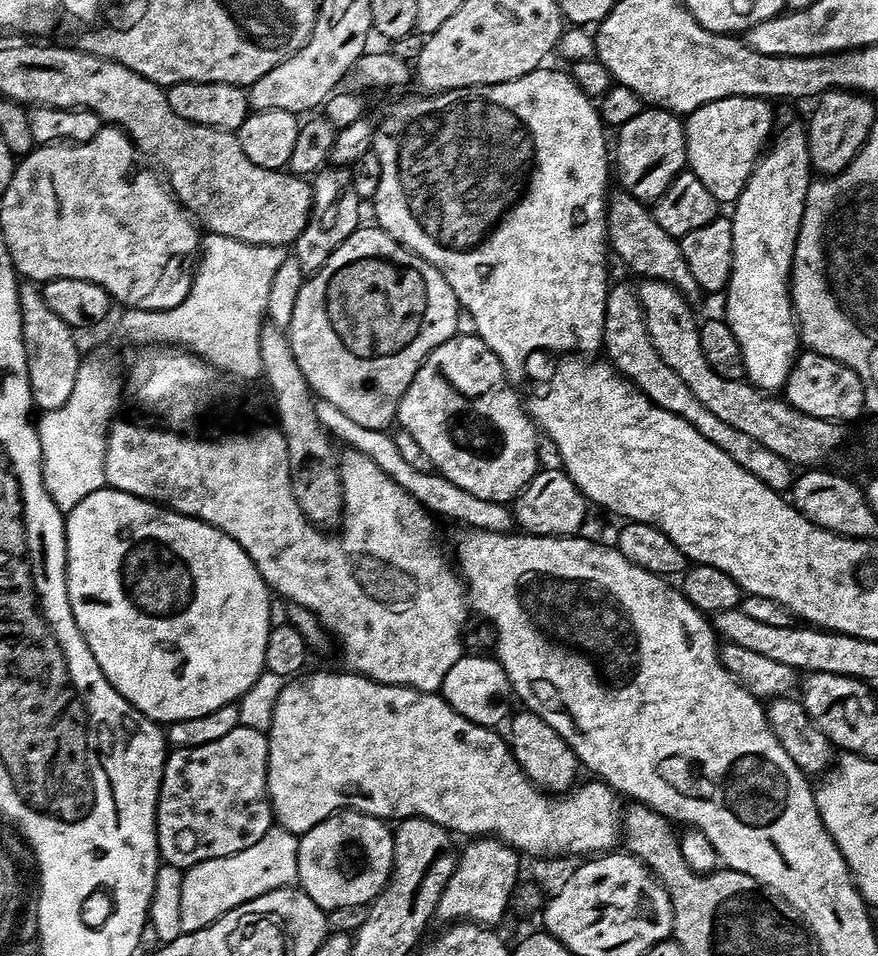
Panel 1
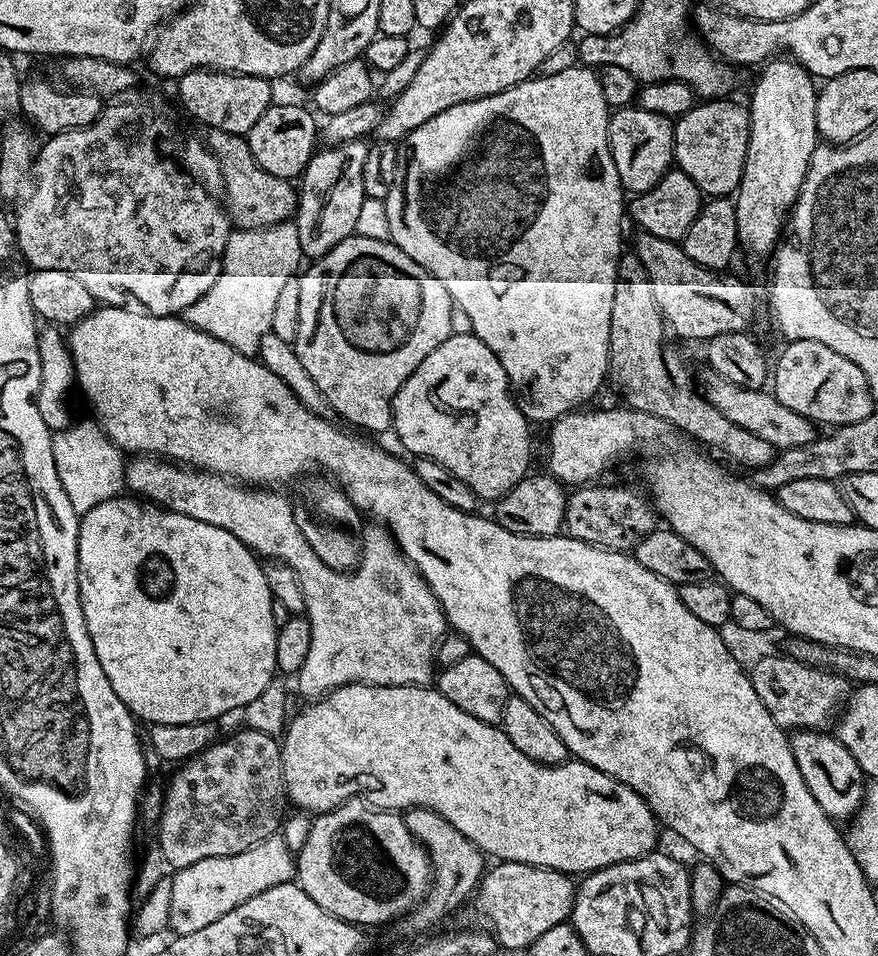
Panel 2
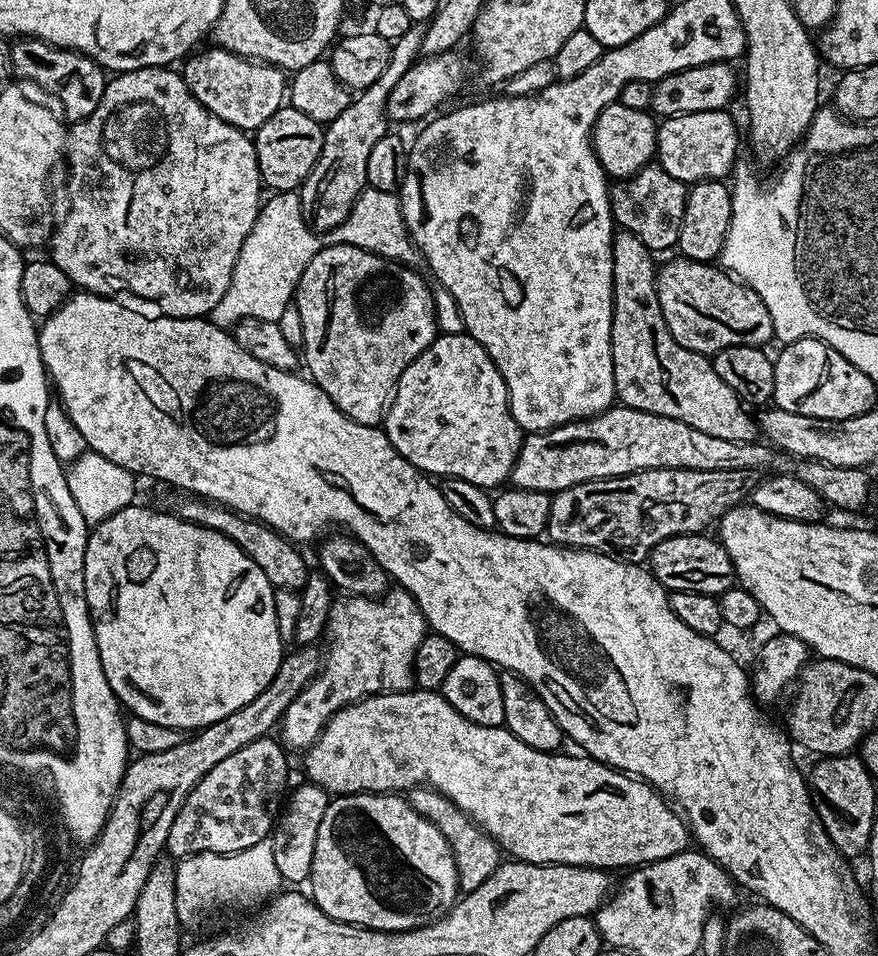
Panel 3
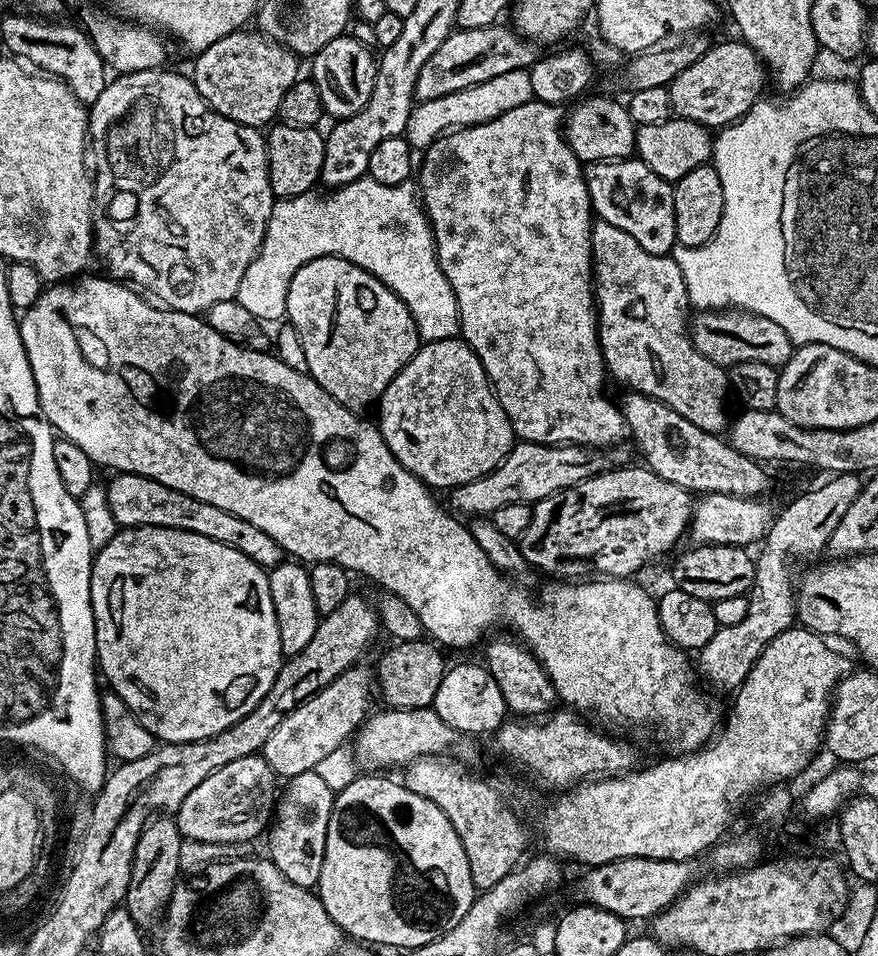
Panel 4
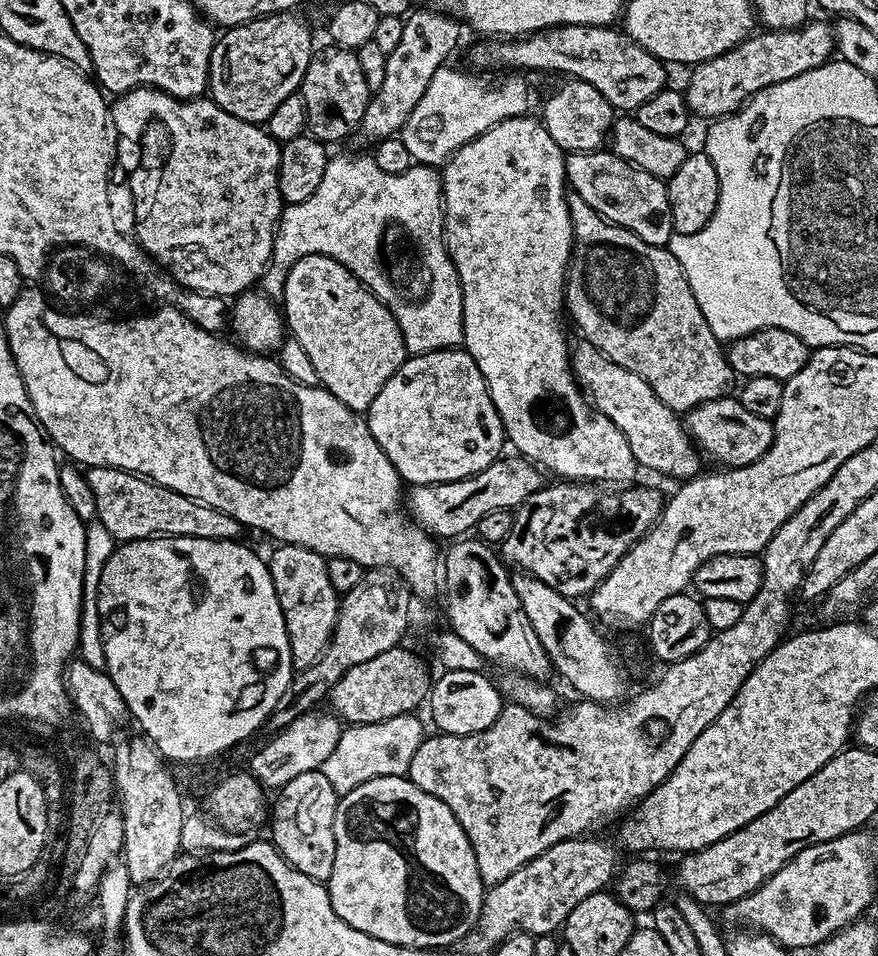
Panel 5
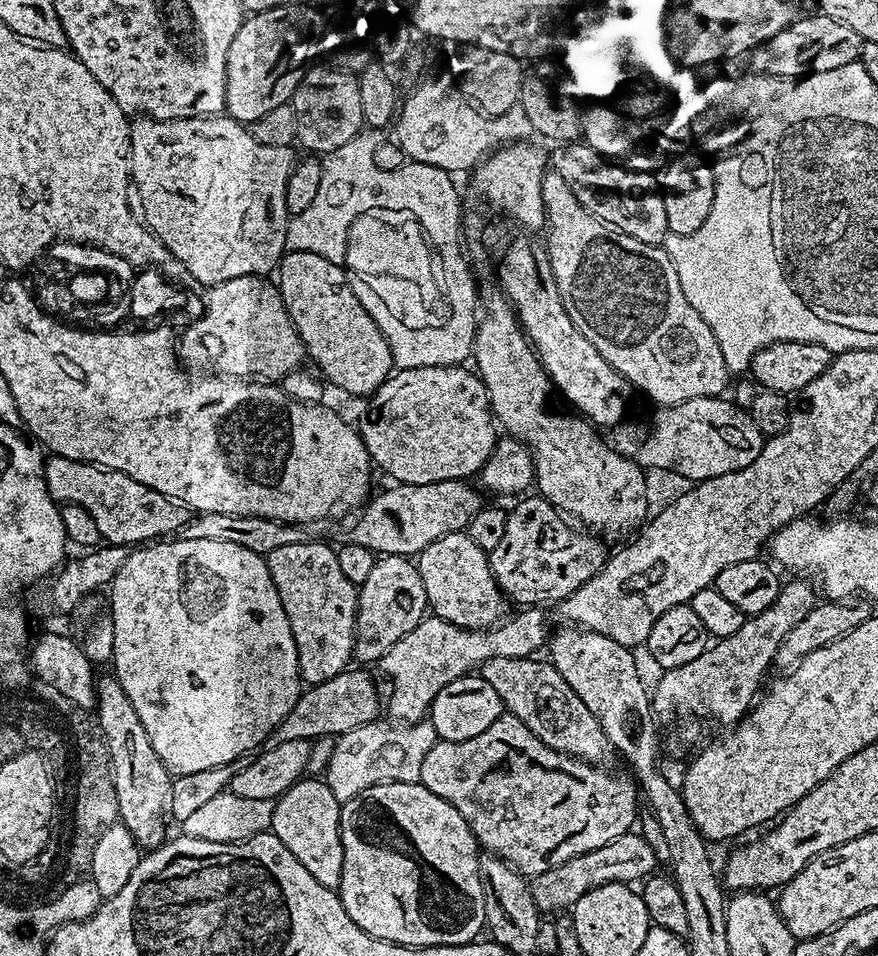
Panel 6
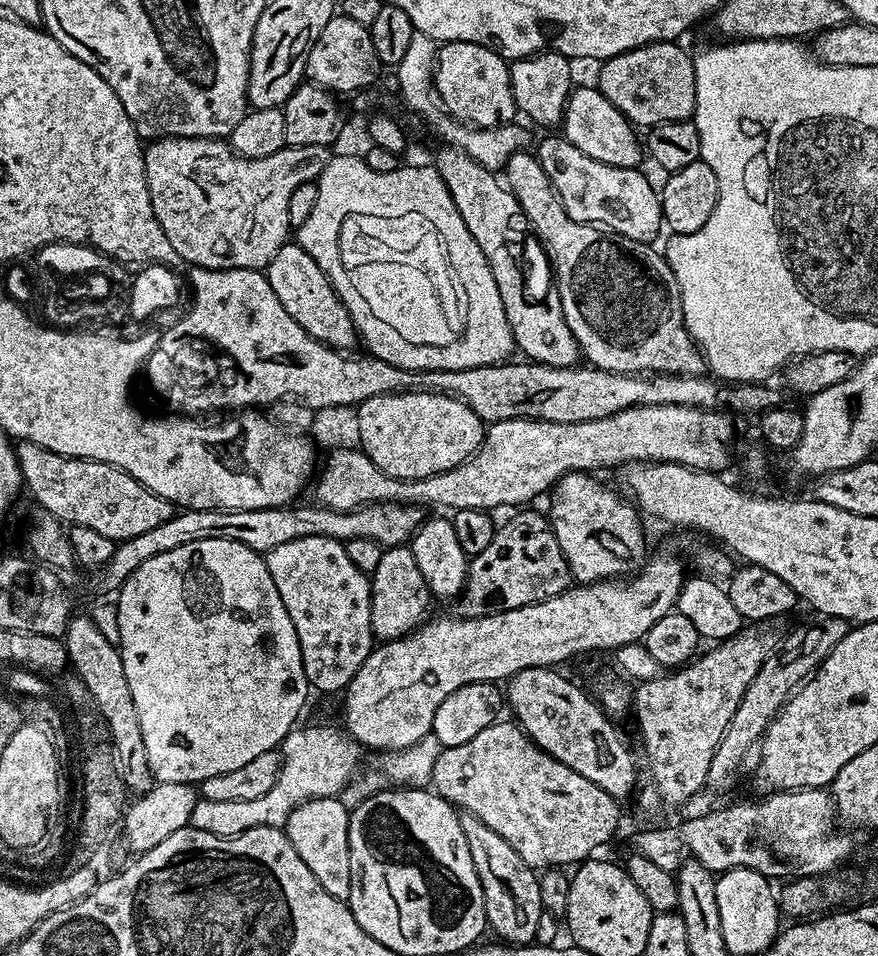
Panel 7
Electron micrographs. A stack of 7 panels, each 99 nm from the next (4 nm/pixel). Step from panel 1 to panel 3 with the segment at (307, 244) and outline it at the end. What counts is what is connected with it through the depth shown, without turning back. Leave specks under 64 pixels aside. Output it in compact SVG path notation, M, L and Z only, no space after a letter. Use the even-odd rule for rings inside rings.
M413 26L410 30L406 30L406 34L402 34L402 38L395 40L392 44L392 61L386 66L386 70L382 70L382 74L378 74L378 79L369 88L363 89L351 101L351 104L342 110L342 114L339 114L333 121L326 124L324 141L322 142L322 154L318 158L314 170L298 189L300 193L300 209L304 215L304 220L312 227L313 232L321 234L332 233L351 214L352 207L356 205L356 199L364 191L368 183L366 162L370 158L370 150L374 150L378 138L389 135L390 132L390 128L388 128L390 127L388 95L394 90L394 86L398 86L398 78L402 78L402 74L406 74L406 70L410 70L410 66L415 64L421 55L424 31L423 27Z

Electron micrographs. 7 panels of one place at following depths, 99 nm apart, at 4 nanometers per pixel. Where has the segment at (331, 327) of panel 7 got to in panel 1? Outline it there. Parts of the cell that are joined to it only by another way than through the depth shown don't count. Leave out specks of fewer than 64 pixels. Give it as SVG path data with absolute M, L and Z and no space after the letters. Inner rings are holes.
M361 226L355 232L326 258L326 262L318 269L311 273L305 279L302 290L298 290L298 302L294 302L294 314L290 318L290 326L286 329L286 335L290 342L290 350L294 350L294 358L298 362L298 370L306 378L308 387L319 398L325 399L331 405L342 410L346 417L353 422L358 422L359 426L387 429L388 423L396 420L396 411L400 405L400 399L405 390L410 386L414 374L419 370L420 364L426 357L433 352L442 342L451 340L457 335L456 323L458 322L458 305L454 290L450 290L450 282L446 282L444 275L435 268L430 262L426 262L417 252L412 252L404 244L400 244L390 234L386 234L380 227Z

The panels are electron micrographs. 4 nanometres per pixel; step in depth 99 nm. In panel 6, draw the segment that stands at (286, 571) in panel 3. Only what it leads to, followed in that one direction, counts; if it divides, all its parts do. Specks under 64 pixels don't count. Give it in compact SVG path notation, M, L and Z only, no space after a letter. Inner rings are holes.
M49 455L44 461L44 481L52 499L60 504L77 504L85 508L94 518L101 537L108 544L123 544L125 546L140 546L157 538L168 538L179 533L180 527L190 519L189 509L166 494L158 494L158 490L150 490L150 486L142 486L134 478L112 468L102 468L98 464L89 464L86 460L71 460L65 456Z

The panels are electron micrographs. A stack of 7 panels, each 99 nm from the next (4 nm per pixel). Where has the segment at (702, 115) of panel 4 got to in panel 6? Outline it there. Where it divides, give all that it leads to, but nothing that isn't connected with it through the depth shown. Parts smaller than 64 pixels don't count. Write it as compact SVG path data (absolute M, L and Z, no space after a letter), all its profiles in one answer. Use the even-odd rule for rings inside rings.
M823 14L801 15L786 30L778 30L774 38L752 49L753 73L762 76L782 76L799 78L810 74L822 74L826 70L838 70L840 66L850 66L860 58L860 36L846 22L835 20Z

